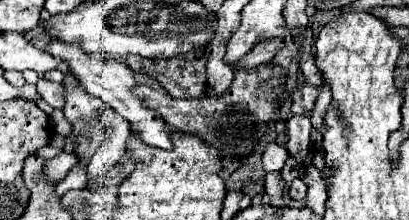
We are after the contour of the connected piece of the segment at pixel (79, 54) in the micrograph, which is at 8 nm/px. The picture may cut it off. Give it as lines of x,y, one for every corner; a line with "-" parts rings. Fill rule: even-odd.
50,41
46,51
50,55
58,55
68,71
82,83
82,87
86,87
88,93
96,95
98,99
106,101
118,115
122,115
130,127
132,127
132,133
138,135
146,145
150,147
158,147
158,149
172,149
172,137
170,137
170,129
168,125
164,123
162,115
156,113
154,109
148,109
144,105
144,101
132,93
132,89
136,87
136,79
134,79
134,71
130,71
130,67
126,67
124,63
120,63
118,59
100,59
96,55
90,55
90,53
84,53
78,45
68,45
68,43
62,43
62,41

